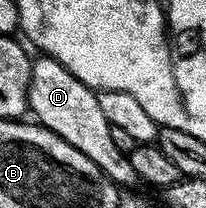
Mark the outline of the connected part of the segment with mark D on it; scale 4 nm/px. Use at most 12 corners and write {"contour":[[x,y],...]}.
{"contour":[[59,60],[34,61],[29,110],[118,187],[138,185],[97,94]]}

